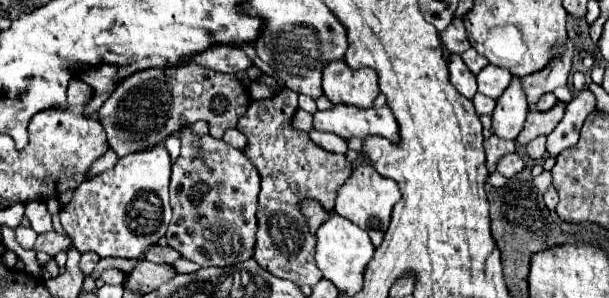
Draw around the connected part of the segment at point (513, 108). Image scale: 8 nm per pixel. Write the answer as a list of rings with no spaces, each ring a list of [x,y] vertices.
[[[514,78],[510,88],[498,98],[492,114],[492,132],[504,140],[514,140],[528,116],[524,92],[520,92],[520,78]]]

